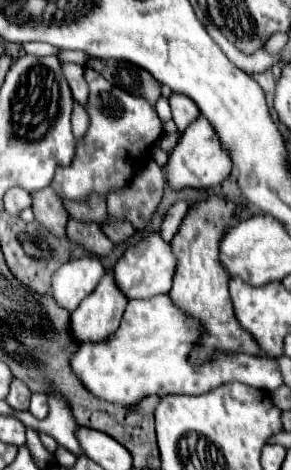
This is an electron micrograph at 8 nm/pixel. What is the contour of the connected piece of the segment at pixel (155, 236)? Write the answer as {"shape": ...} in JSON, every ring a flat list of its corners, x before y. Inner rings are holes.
{"shape":[[151,233,137,245,131,245,125,255,115,263,113,267,113,279,115,285,121,289,121,293,127,299,149,299,155,295,167,295,173,281,173,269,175,269,175,257,171,253,171,245,161,239,159,233]]}

